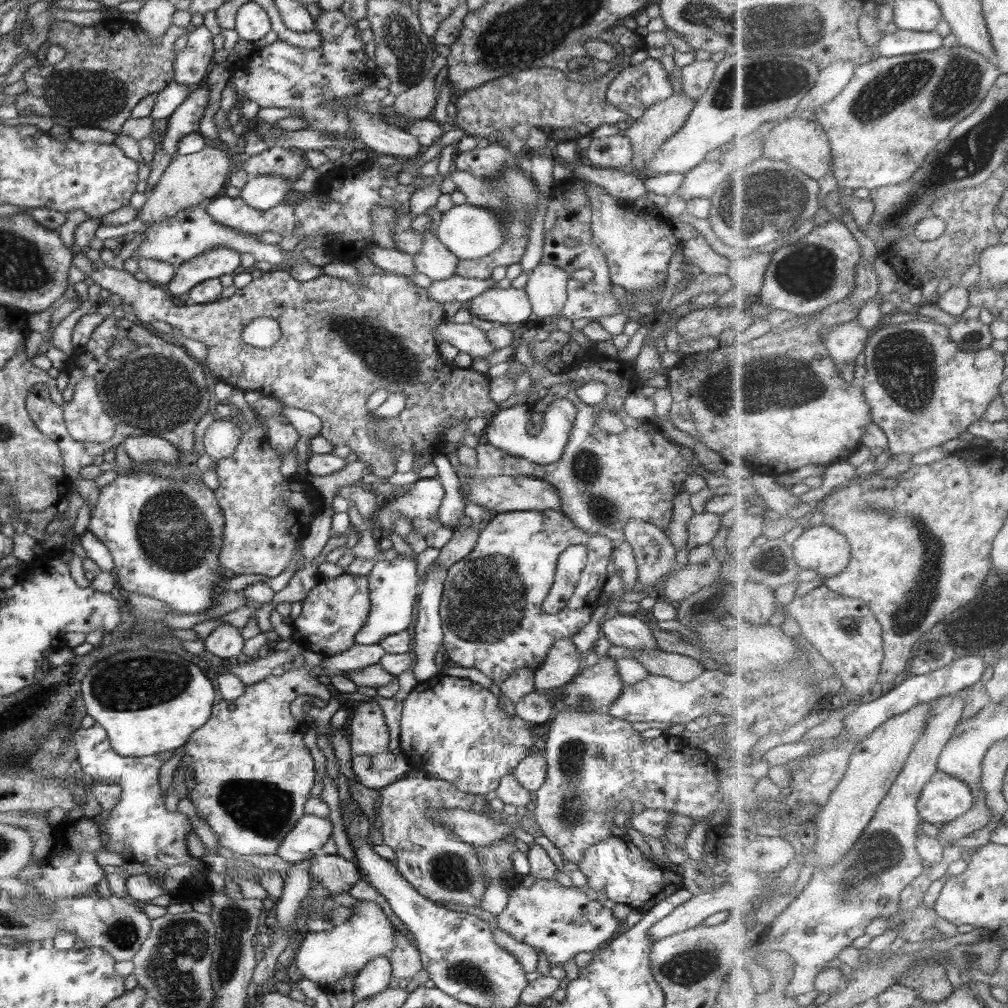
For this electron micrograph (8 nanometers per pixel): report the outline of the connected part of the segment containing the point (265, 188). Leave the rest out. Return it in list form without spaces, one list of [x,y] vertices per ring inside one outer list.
[[[256,176],[241,188],[239,198],[256,210],[268,210],[286,199],[292,182],[284,176]]]

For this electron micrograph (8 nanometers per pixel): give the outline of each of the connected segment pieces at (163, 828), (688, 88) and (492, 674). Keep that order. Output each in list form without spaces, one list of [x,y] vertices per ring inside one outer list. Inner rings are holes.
[[[94,723],[90,728],[80,727],[72,734],[70,741],[74,742],[76,762],[79,762],[85,774],[89,774],[100,783],[122,786],[120,802],[110,810],[110,816],[106,816],[106,820],[98,824],[102,846],[106,851],[121,854],[124,862],[146,864],[146,874],[152,878],[153,874],[157,874],[158,884],[163,884],[163,876],[168,868],[174,864],[186,863],[193,870],[193,875],[188,878],[185,896],[192,901],[204,897],[206,894],[204,888],[208,884],[202,872],[206,872],[207,867],[200,858],[190,855],[186,842],[187,833],[194,831],[193,821],[178,810],[174,812],[167,810],[165,793],[160,788],[160,768],[170,760],[173,751],[166,750],[140,758],[123,757],[112,750],[105,730],[98,723]],[[125,848],[132,850],[126,857],[123,856]]]
[[[699,55],[692,64],[680,68],[678,75],[682,80],[682,94],[698,101],[706,93],[717,64],[717,57]]]
[[[557,510],[496,513],[488,526],[479,533],[474,550],[447,569],[447,579],[443,583],[445,587],[439,606],[444,639],[442,644],[446,656],[459,666],[477,668],[497,684],[522,667],[532,667],[536,670],[542,665],[548,650],[556,640],[574,637],[591,622],[592,613],[599,605],[598,598],[603,593],[606,579],[609,577],[607,567],[612,552],[612,540],[599,535],[588,535]],[[582,544],[588,548],[589,560],[576,584],[574,594],[560,612],[542,612],[542,602],[550,592],[560,554],[570,546]]]

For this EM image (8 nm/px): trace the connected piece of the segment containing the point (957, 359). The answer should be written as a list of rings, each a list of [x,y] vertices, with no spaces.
[[[914,319],[896,325],[876,328],[865,350],[867,375],[863,386],[868,402],[872,406],[874,420],[888,433],[889,452],[893,458],[910,453],[910,456],[942,446],[964,432],[978,420],[984,418],[990,404],[996,402],[1000,388],[1006,382],[1006,358],[1004,353],[990,347],[980,351],[966,351],[958,341],[954,341],[950,326],[937,321]]]

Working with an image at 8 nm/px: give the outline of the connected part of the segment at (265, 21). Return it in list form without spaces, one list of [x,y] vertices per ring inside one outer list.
[[[246,2],[235,17],[235,30],[240,39],[251,44],[264,38],[272,30],[270,18],[256,2]]]

